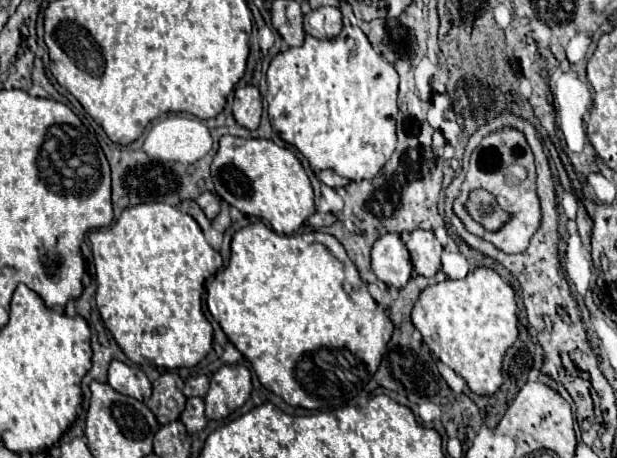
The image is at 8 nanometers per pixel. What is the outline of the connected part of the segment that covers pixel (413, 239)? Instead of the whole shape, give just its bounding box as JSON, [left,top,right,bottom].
[407,230,441,278]

